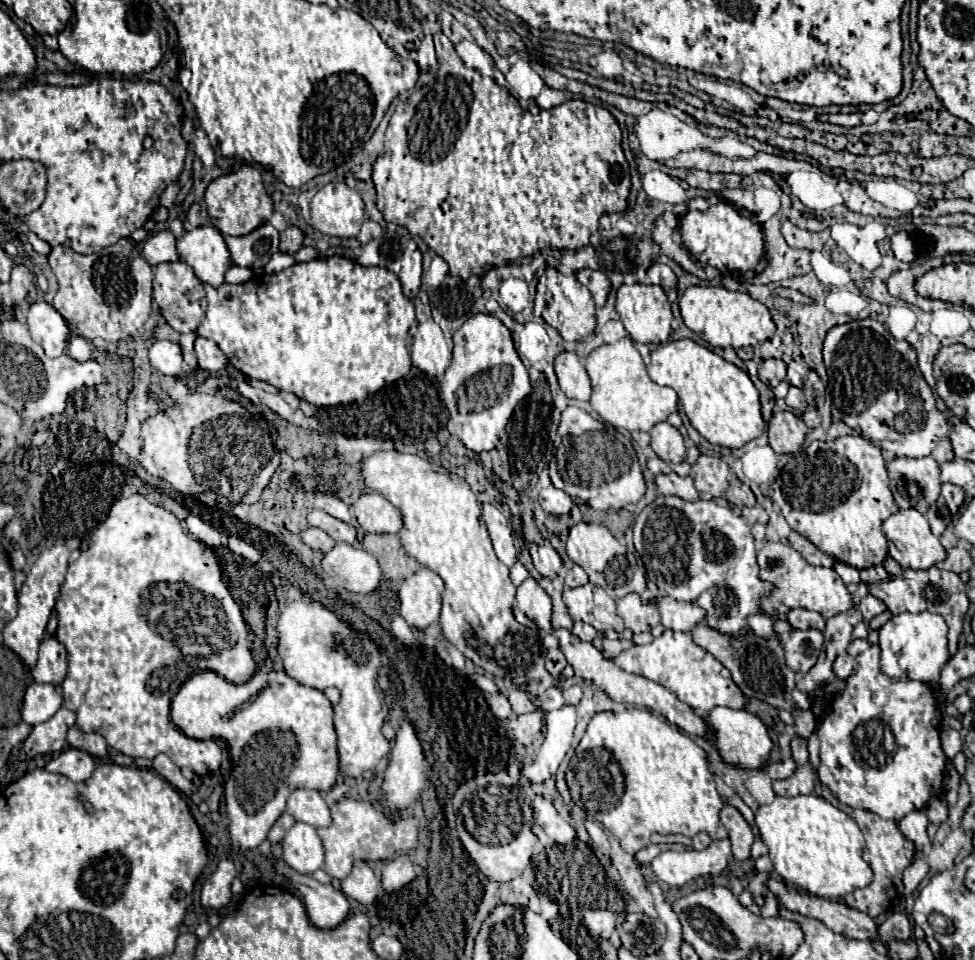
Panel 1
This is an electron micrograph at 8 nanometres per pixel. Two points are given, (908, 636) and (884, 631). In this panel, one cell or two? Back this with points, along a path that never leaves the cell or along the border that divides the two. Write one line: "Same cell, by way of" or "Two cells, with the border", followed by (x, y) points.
Same cell, by way of (896, 638)

